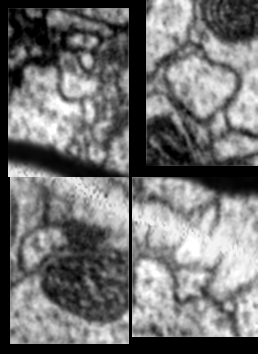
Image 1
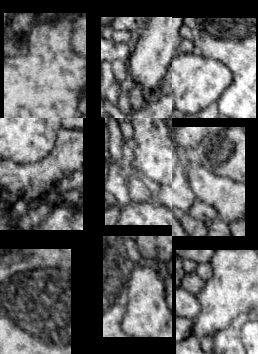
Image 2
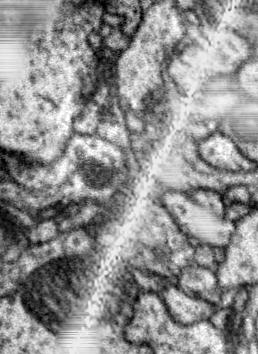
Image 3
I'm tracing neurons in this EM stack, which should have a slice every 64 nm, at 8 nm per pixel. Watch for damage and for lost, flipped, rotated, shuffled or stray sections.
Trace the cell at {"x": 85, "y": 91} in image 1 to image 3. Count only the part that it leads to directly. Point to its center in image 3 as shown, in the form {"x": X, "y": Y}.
{"x": 117, "y": 41}

